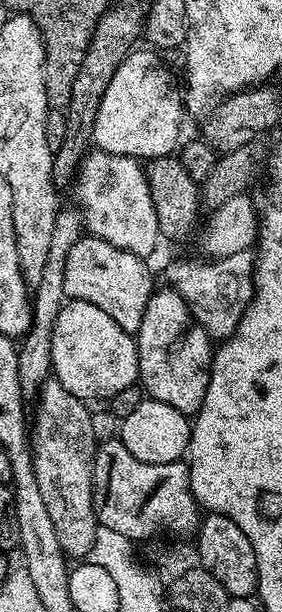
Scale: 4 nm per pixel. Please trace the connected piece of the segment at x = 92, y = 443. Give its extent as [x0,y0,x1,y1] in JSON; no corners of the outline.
[30,380,98,560]

